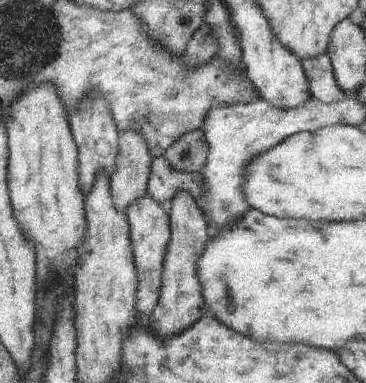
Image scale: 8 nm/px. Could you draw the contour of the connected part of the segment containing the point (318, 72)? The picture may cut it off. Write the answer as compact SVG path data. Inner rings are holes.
M326 54L316 56L314 60L304 60L302 62L304 76L310 86L310 96L322 104L332 104L350 98L346 92L342 92L334 80L332 66L326 58Z

